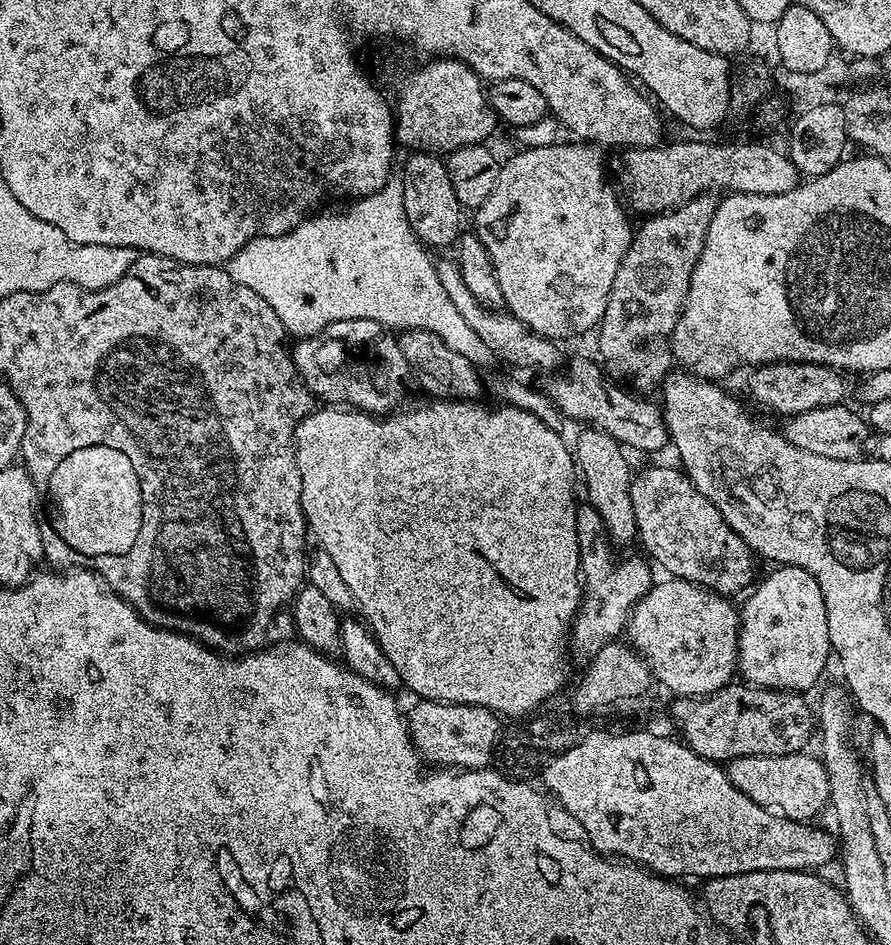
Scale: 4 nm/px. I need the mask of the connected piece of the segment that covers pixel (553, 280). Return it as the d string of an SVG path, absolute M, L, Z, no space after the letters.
M557 142L550 146L526 148L517 151L517 156L510 157L508 161L504 160L499 165L497 184L491 190L489 197L474 212L474 216L476 216L474 233L488 251L490 262L493 263L498 286L502 286L504 308L514 317L520 319L530 331L555 342L563 342L562 340L568 340L571 336L580 336L583 332L590 331L591 328L592 331L599 329L600 320L606 314L606 302L610 302L614 274L618 274L618 266L622 266L622 258L634 235L634 224L628 221L629 213L626 211L617 189L616 192L612 189L612 184L608 181L607 174L604 173L604 156L600 153L603 151L587 142L564 143Z

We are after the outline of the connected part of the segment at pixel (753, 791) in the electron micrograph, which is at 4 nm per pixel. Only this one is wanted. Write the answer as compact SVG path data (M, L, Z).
M808 752L794 755L746 755L727 763L726 771L734 786L764 808L771 808L791 820L811 821L829 798L829 779L822 760Z

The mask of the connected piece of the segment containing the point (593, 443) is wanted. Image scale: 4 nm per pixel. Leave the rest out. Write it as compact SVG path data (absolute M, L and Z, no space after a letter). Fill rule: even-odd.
M584 428L574 444L574 460L577 464L582 484L586 486L587 503L594 506L602 518L605 532L615 545L634 542L637 537L637 524L632 507L631 484L632 469L623 454L623 445L613 436L600 429Z

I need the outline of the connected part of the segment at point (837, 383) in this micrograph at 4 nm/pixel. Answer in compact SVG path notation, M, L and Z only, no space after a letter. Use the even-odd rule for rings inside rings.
M786 362L781 364L761 364L755 369L756 372L748 380L748 388L752 391L752 396L764 408L769 408L772 412L777 412L781 418L789 418L802 414L804 411L814 410L815 407L828 407L831 404L839 404L845 399L848 388L844 385L846 379L843 371L835 368L827 368L825 364L806 364L804 362Z

